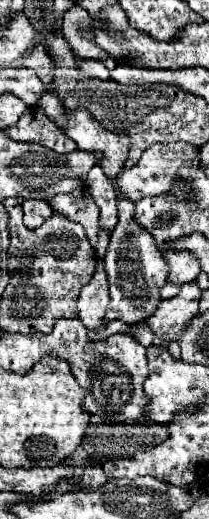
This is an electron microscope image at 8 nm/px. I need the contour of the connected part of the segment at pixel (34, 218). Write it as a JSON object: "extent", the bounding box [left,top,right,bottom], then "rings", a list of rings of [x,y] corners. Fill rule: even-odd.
{"extent":[23,200,51,228],"rings":[[[23,200],[23,222],[27,228],[37,228],[41,226],[51,214],[51,206],[43,200]]]}

